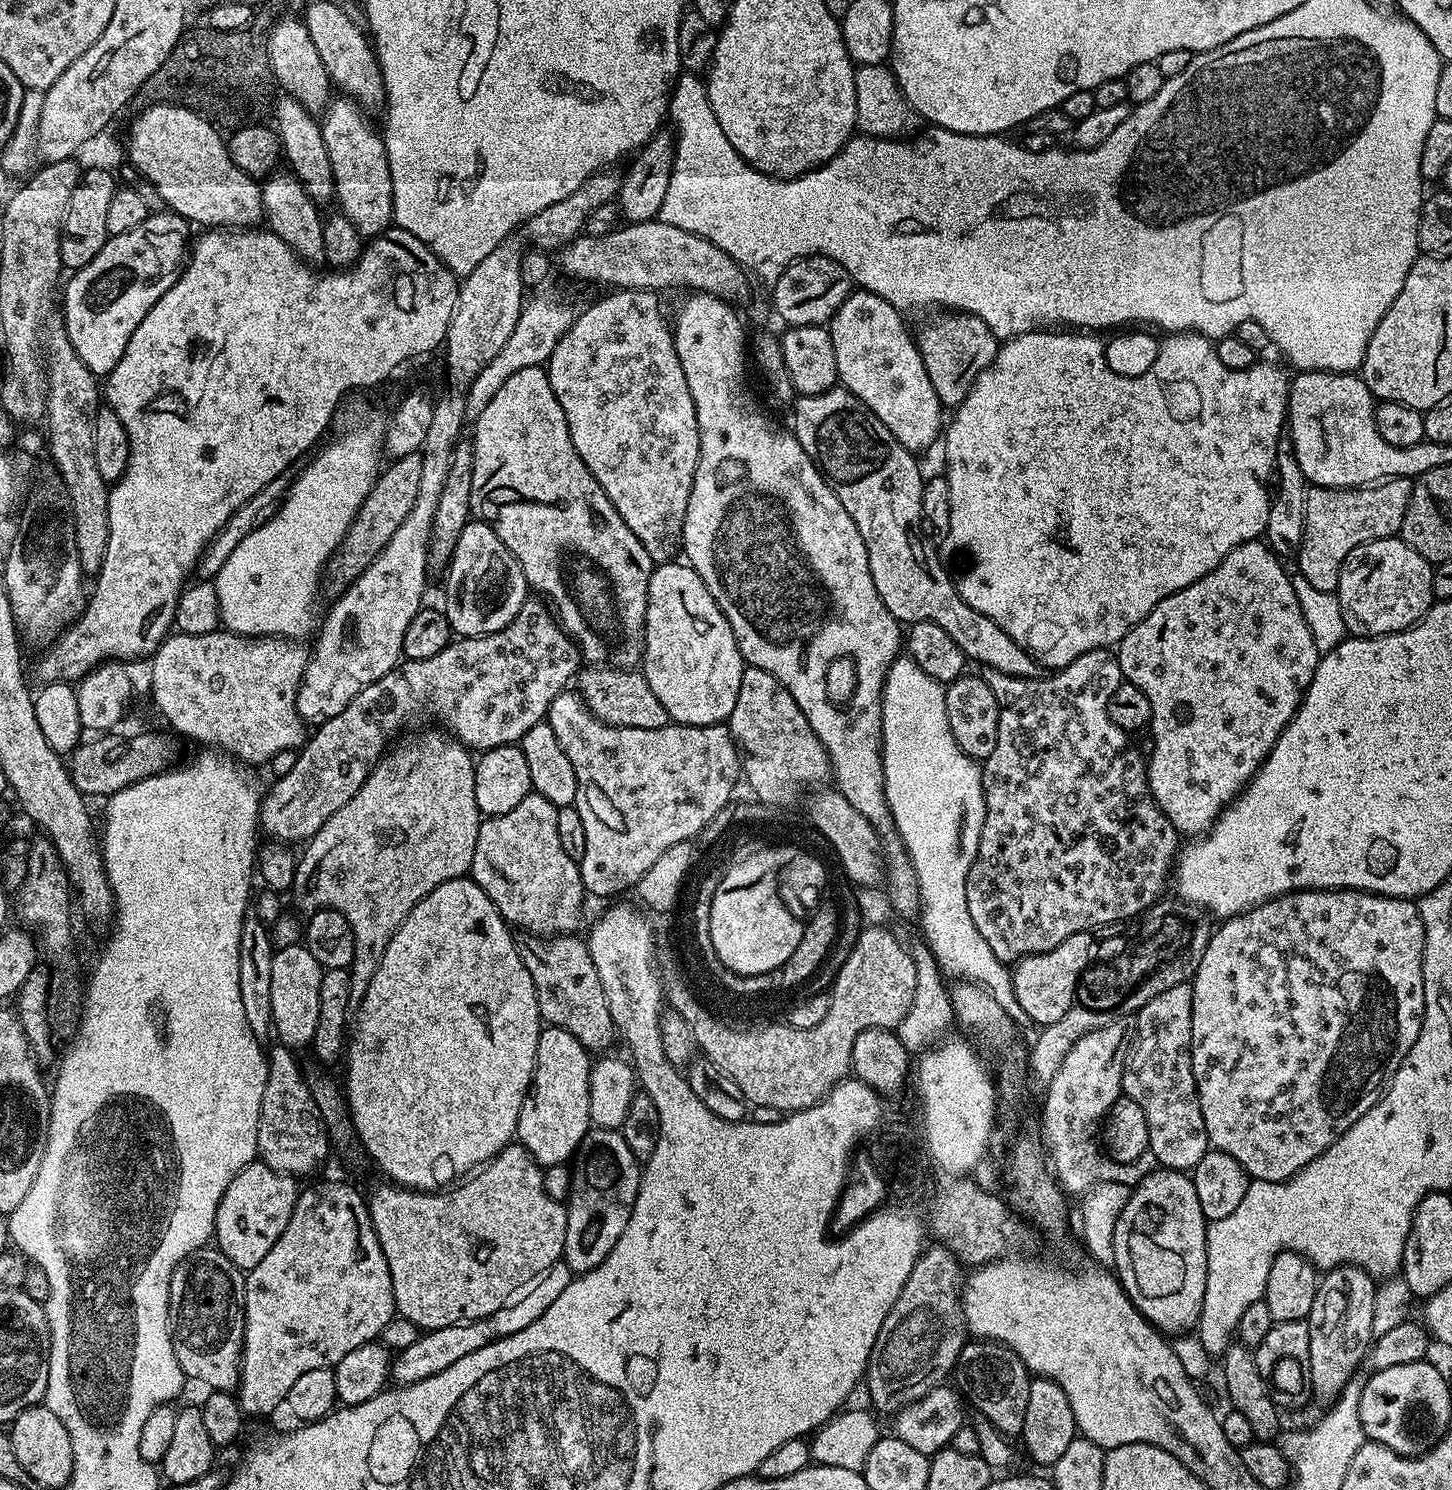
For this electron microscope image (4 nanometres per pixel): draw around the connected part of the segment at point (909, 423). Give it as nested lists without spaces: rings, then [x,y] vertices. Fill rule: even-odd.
[[[863,290],[853,291],[852,295],[842,302],[830,321],[830,331],[834,342],[834,362],[838,362],[838,380],[843,387],[857,396],[865,406],[874,413],[894,434],[894,438],[906,451],[920,454],[923,448],[939,441],[942,436],[942,405],[938,394],[934,394],[934,386],[930,386],[930,374],[926,374],[926,366],[922,362],[920,349],[916,347],[913,333],[908,333],[904,325],[905,317],[899,308],[890,306],[878,294]]]

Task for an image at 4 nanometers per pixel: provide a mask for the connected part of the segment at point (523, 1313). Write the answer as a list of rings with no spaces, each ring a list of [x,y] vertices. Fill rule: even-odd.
[[[563,1262],[555,1264],[553,1268],[546,1269],[543,1276],[539,1277],[523,1295],[505,1304],[502,1310],[494,1310],[494,1314],[481,1320],[470,1320],[466,1324],[442,1326],[425,1331],[417,1340],[410,1342],[410,1346],[401,1348],[395,1353],[391,1379],[400,1386],[417,1384],[422,1382],[422,1378],[430,1378],[446,1370],[446,1366],[454,1366],[458,1358],[466,1358],[466,1354],[482,1350],[482,1346],[490,1342],[501,1340],[510,1334],[518,1334],[518,1330],[526,1330],[530,1322],[538,1322],[538,1318],[546,1314],[549,1306],[554,1306],[558,1294],[562,1294],[562,1290],[566,1290],[566,1286],[570,1286],[573,1279],[574,1274],[568,1269],[567,1264]]]

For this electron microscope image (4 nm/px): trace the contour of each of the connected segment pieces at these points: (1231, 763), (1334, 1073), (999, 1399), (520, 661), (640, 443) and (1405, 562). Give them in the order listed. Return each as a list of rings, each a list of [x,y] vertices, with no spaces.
[[[1251,540],[1242,546],[1232,548],[1230,554],[1226,554],[1226,558],[1222,558],[1222,562],[1218,562],[1218,566],[1214,570],[1210,570],[1210,574],[1206,574],[1202,578],[1198,578],[1198,582],[1194,582],[1190,586],[1186,586],[1182,590],[1178,590],[1174,594],[1170,594],[1162,602],[1158,602],[1158,606],[1154,606],[1154,610],[1150,610],[1150,614],[1146,618],[1142,618],[1134,625],[1129,632],[1120,639],[1118,645],[1118,659],[1120,662],[1120,675],[1125,681],[1134,686],[1138,686],[1138,690],[1142,690],[1142,694],[1146,694],[1146,698],[1150,698],[1150,710],[1152,718],[1150,721],[1150,733],[1152,732],[1152,757],[1149,755],[1146,760],[1146,771],[1148,774],[1148,785],[1152,791],[1152,796],[1158,802],[1160,812],[1166,814],[1166,818],[1172,823],[1176,831],[1181,834],[1203,834],[1208,831],[1216,822],[1216,817],[1244,791],[1249,780],[1256,775],[1256,771],[1262,766],[1262,762],[1270,754],[1270,750],[1274,746],[1274,742],[1282,734],[1282,730],[1296,716],[1296,712],[1300,709],[1300,701],[1304,699],[1304,692],[1310,686],[1310,682],[1314,678],[1314,670],[1318,666],[1321,658],[1321,652],[1315,648],[1314,638],[1311,636],[1310,626],[1307,625],[1306,618],[1303,617],[1302,609],[1298,604],[1297,595],[1294,594],[1294,586],[1292,585],[1292,576],[1284,573],[1281,557],[1275,554],[1267,543],[1260,540]]]
[[[1305,888],[1303,892],[1286,892],[1282,896],[1276,896],[1265,904],[1259,904],[1249,912],[1243,912],[1240,916],[1230,916],[1223,921],[1221,928],[1213,931],[1210,942],[1206,946],[1206,954],[1202,954],[1202,962],[1198,962],[1196,975],[1190,981],[1192,989],[1192,1069],[1194,1070],[1194,1082],[1198,1090],[1198,1102],[1202,1106],[1202,1122],[1206,1122],[1206,1134],[1208,1143],[1215,1151],[1230,1154],[1246,1170],[1252,1180],[1265,1180],[1266,1182],[1282,1182],[1288,1180],[1294,1174],[1298,1174],[1318,1154],[1322,1154],[1332,1145],[1337,1138],[1366,1110],[1370,1110],[1379,1100],[1392,1075],[1398,1070],[1402,1058],[1414,1046],[1418,1034],[1422,1030],[1424,1021],[1424,923],[1420,917],[1420,909],[1416,900],[1403,900],[1393,896],[1376,896],[1372,892],[1355,892],[1349,888]]]
[[[983,1338],[965,1343],[956,1363],[954,1380],[960,1383],[959,1391],[966,1400],[968,1395],[967,1403],[972,1403],[972,1408],[984,1414],[1004,1436],[1015,1438],[1014,1436],[1019,1437],[1023,1433],[1033,1377],[1022,1362],[1022,1358],[1014,1354],[1014,1350],[995,1340]]]
[[[530,598],[524,603],[522,610],[518,610],[514,622],[510,622],[510,626],[506,626],[494,634],[456,638],[453,639],[452,643],[444,647],[434,658],[404,660],[403,663],[393,668],[392,671],[385,674],[382,678],[378,678],[378,682],[366,686],[366,690],[362,690],[356,695],[350,702],[350,706],[346,706],[346,710],[342,710],[342,714],[334,714],[334,718],[330,718],[325,724],[319,725],[319,727],[313,731],[316,732],[313,736],[311,733],[311,735],[307,737],[304,747],[295,753],[296,761],[293,762],[292,769],[269,790],[268,797],[263,797],[258,817],[259,827],[263,829],[263,831],[265,828],[265,830],[276,839],[273,840],[276,842],[288,842],[284,840],[309,841],[332,814],[342,809],[342,806],[345,806],[346,802],[350,801],[350,798],[354,798],[354,794],[357,794],[359,788],[366,782],[375,763],[378,762],[378,758],[388,752],[393,741],[401,735],[399,732],[407,726],[408,720],[416,720],[419,716],[429,716],[430,719],[437,720],[437,722],[440,723],[437,725],[439,725],[443,731],[451,734],[469,750],[475,750],[480,744],[485,744],[488,749],[506,746],[507,744],[516,744],[526,734],[526,730],[530,730],[530,726],[541,723],[541,721],[547,717],[548,711],[550,710],[550,702],[554,702],[554,698],[558,698],[558,694],[565,691],[565,689],[571,685],[568,684],[571,680],[573,683],[574,677],[581,671],[581,668],[582,657],[575,640],[561,628],[559,620],[557,620],[555,615],[546,607],[545,601],[540,598]]]
[[[621,288],[609,291],[607,294],[609,296],[594,301],[584,313],[581,311],[577,315],[564,339],[558,342],[552,356],[549,357],[546,371],[550,378],[550,386],[558,398],[558,406],[562,406],[562,414],[566,414],[566,426],[570,426],[570,438],[574,442],[574,450],[578,450],[578,458],[586,462],[598,486],[602,486],[606,498],[610,498],[614,510],[618,510],[622,522],[626,522],[626,526],[630,526],[632,533],[644,543],[646,554],[650,554],[653,565],[666,564],[675,561],[682,552],[686,506],[690,502],[692,483],[700,457],[698,418],[694,414],[694,398],[690,398],[690,386],[686,386],[686,374],[682,374],[682,362],[678,358],[673,329],[660,313],[660,300],[656,297],[659,295],[647,288]]]
[[[1399,538],[1371,540],[1350,550],[1335,591],[1347,635],[1385,636],[1404,632],[1420,621],[1434,603],[1432,569],[1433,565],[1418,550]]]

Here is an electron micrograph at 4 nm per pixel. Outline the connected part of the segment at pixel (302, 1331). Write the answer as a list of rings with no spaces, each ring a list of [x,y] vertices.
[[[324,1180],[321,1184],[312,1184],[308,1189],[301,1191],[296,1198],[294,1206],[294,1214],[290,1214],[290,1222],[286,1222],[286,1230],[282,1230],[282,1234],[278,1238],[278,1242],[274,1242],[274,1246],[270,1246],[270,1251],[266,1253],[266,1258],[262,1258],[262,1262],[258,1262],[258,1266],[247,1269],[244,1277],[244,1352],[240,1356],[240,1383],[238,1385],[238,1399],[240,1409],[244,1411],[245,1417],[252,1416],[268,1416],[271,1412],[276,1412],[287,1401],[290,1394],[290,1386],[294,1386],[294,1382],[298,1382],[298,1378],[302,1378],[302,1374],[307,1374],[309,1370],[322,1370],[323,1368],[335,1369],[338,1362],[342,1362],[342,1358],[346,1358],[346,1354],[350,1354],[350,1350],[358,1350],[358,1346],[373,1343],[383,1333],[384,1327],[397,1315],[396,1303],[394,1302],[394,1286],[390,1282],[390,1266],[386,1266],[386,1254],[382,1254],[382,1246],[378,1242],[378,1234],[372,1225],[372,1219],[368,1213],[367,1199],[352,1184],[343,1184],[340,1180]]]

